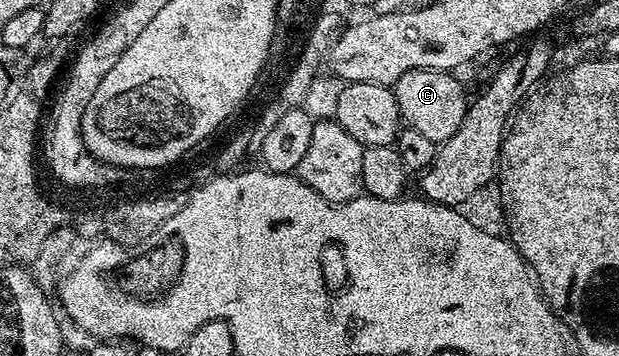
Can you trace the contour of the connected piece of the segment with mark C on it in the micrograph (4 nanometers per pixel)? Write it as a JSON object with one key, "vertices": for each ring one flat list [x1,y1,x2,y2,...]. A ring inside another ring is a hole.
{"vertices":[[409,70,404,72,402,78,397,78,392,84,394,95,396,96,396,104,402,109,403,123,409,129,421,132,428,140,439,144,449,140,450,135,456,132,456,128,464,120,466,115,466,107,468,105,468,97,466,98,466,90,462,86,458,86,458,82,452,76,449,70]]}

